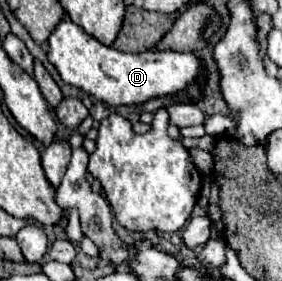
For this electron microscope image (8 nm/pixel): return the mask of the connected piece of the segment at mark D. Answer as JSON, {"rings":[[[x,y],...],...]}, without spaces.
{"rings":[[[63,18],[55,32],[49,36],[47,56],[49,62],[57,68],[63,82],[85,90],[95,100],[109,106],[135,106],[151,98],[181,92],[199,74],[199,58],[195,54],[179,54],[171,50],[127,54],[115,50],[113,46],[101,44],[69,18]]]}

